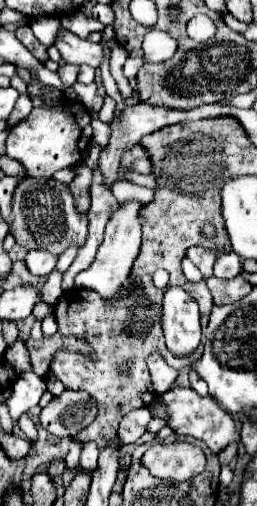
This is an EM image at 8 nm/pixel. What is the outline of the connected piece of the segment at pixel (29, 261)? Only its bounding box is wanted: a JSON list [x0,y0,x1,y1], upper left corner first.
[25,250,57,276]

